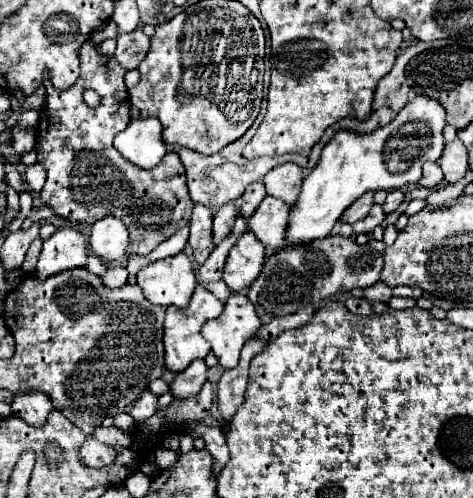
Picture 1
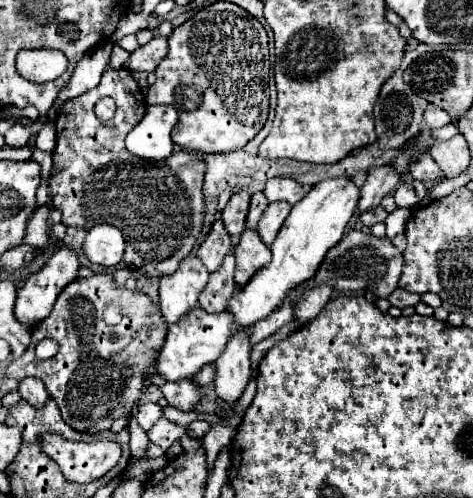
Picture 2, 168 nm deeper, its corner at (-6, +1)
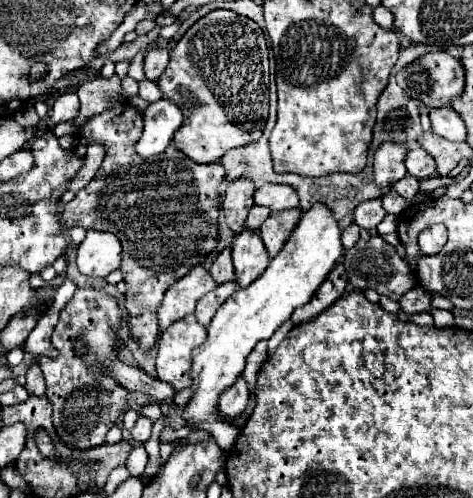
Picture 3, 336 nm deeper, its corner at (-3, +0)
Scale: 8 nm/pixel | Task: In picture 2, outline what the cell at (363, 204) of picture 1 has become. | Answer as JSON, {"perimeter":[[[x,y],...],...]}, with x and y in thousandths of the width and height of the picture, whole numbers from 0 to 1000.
{"perimeter":[[[791,335],[770,371],[765,371],[765,396],[757,408],[757,424],[786,424],[786,416],[799,416],[803,404],[833,384],[833,376],[846,367],[846,351],[837,343],[829,343],[825,335]]]}

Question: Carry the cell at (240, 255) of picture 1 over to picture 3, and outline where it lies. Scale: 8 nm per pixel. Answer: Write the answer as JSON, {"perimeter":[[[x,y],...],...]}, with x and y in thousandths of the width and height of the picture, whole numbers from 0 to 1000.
{"perimeter":[[[518,458],[497,474],[493,486],[493,530],[501,546],[501,566],[510,578],[526,574],[539,554],[569,534],[569,506],[560,506],[556,482],[543,466]]]}

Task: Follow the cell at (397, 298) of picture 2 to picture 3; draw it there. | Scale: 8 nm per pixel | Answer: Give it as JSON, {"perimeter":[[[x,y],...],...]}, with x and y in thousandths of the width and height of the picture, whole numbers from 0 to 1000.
{"perimeter":[[[873,578],[873,582],[865,582],[848,602],[844,602],[844,610],[848,610],[848,622],[852,627],[860,627],[860,631],[882,631],[882,627],[915,627],[915,618],[911,618],[911,590],[907,586],[899,586],[894,578]]]}

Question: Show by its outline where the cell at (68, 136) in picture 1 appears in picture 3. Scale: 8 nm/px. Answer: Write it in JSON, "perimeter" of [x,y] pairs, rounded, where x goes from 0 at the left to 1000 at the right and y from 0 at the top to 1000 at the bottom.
{"perimeter":[[[256,205],[243,209],[235,221],[197,233],[180,257],[163,269],[167,277],[184,273],[188,285],[218,285],[226,297],[226,313],[205,345],[205,353],[188,365],[184,378],[167,382],[163,394],[137,414],[129,430],[129,446],[150,454],[171,454],[180,462],[226,462],[239,466],[256,494],[260,494],[260,562],[268,570],[264,586],[264,618],[268,618],[268,651],[277,679],[294,691],[298,707],[315,707],[332,679],[336,679],[336,655],[332,655],[332,618],[345,602],[345,590],[362,570],[383,562],[383,554],[395,554],[404,538],[416,530],[429,530],[433,518],[459,498],[463,478],[463,418],[467,418],[467,390],[471,390],[471,365],[480,357],[480,341],[471,329],[416,329],[404,317],[395,317],[383,301],[362,293],[362,309],[323,317],[323,329],[311,329],[307,317],[298,317],[285,305],[285,289],[298,277],[302,265],[302,233],[273,209]]]}

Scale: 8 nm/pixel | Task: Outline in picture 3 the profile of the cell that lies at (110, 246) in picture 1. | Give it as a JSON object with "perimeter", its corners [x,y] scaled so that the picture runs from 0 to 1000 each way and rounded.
{"perimeter":[[[184,462],[180,482],[163,498],[167,546],[197,558],[222,558],[256,530],[256,490],[235,466]]]}

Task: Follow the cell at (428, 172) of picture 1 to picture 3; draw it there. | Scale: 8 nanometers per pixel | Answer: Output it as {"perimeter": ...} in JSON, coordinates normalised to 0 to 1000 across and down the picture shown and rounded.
{"perimeter":[[[894,297],[865,301],[856,329],[860,329],[860,345],[886,361],[920,353],[920,321]]]}

